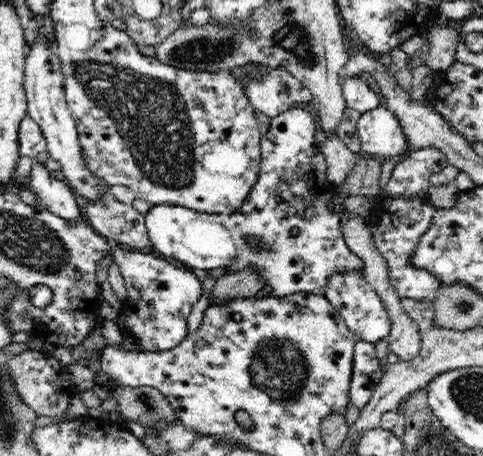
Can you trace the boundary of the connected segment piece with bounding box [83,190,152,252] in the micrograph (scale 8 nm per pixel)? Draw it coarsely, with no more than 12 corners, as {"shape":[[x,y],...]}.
{"shape":[[109,190],[83,217],[130,251],[152,251],[145,216]]}

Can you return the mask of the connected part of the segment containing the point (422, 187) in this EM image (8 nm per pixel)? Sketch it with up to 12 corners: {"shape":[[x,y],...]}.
{"shape":[[420,148],[394,165],[382,191],[424,197],[431,174],[448,165],[438,148]]}

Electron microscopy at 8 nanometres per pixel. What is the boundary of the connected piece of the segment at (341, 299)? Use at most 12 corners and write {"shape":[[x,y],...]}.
{"shape":[[356,270],[328,279],[325,297],[356,340],[388,336],[379,293]]}

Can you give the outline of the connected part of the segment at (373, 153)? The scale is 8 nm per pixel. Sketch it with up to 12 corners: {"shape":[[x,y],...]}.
{"shape":[[384,105],[363,112],[363,155],[388,160],[408,150],[400,121]]}

